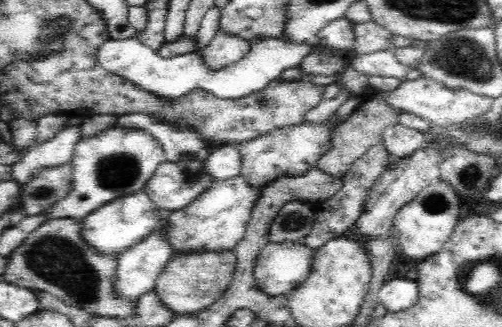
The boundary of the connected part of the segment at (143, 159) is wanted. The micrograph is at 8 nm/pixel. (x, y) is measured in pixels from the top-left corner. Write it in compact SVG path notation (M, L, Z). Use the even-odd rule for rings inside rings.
M113 127L105 133L83 139L75 149L73 166L73 191L59 201L48 215L54 218L71 218L82 221L103 205L121 197L129 197L147 187L158 166L166 161L162 145L149 132L141 129Z

